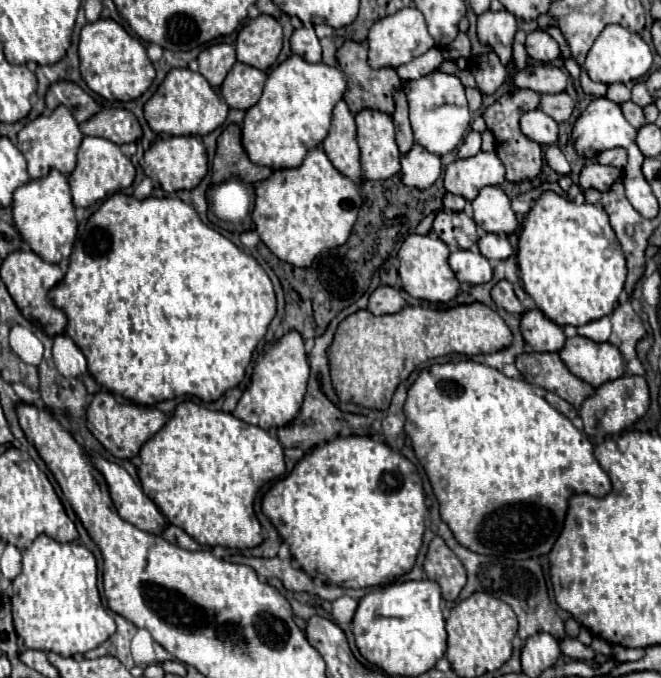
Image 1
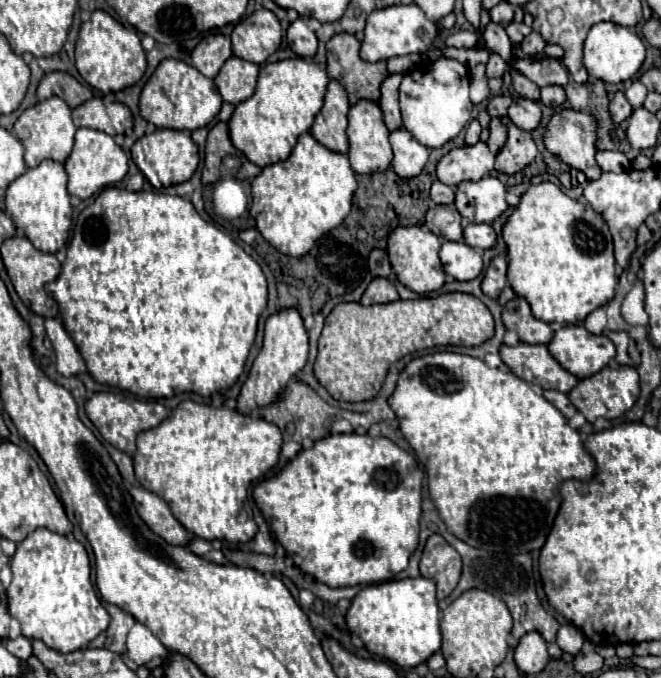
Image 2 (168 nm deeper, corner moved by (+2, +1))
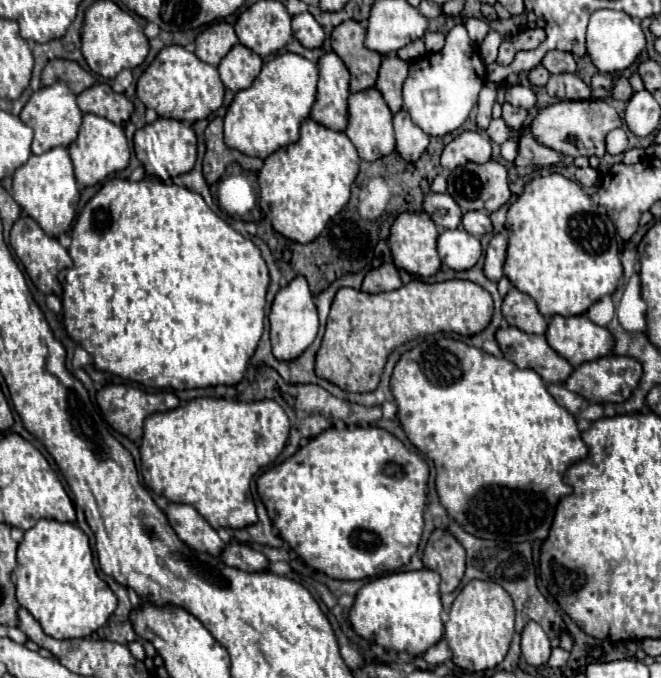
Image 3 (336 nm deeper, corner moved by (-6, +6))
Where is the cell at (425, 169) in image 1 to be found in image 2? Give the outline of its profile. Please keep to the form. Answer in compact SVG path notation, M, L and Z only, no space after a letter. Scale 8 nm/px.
M398 129L390 133L390 145L394 149L392 167L398 177L416 177L428 163L430 151L420 145L406 129Z

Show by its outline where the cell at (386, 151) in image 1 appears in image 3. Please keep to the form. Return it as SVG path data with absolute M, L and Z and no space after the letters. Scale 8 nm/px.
M368 88L364 92L350 94L346 136L352 140L352 144L358 150L358 156L362 160L378 160L378 158L394 152L396 140L394 140L394 130L392 130L392 112L376 88Z

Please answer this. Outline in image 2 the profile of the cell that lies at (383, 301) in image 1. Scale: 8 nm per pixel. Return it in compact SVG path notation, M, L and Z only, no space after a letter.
M374 279L368 289L364 291L362 295L362 305L378 305L378 303L392 303L392 301L398 301L398 291L396 287L388 281L388 279Z

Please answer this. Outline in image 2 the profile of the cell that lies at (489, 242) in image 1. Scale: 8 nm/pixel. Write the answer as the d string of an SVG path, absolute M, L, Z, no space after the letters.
M468 223L466 229L464 229L464 243L474 247L474 249L490 249L496 245L496 233L492 229L492 225L486 225L486 223Z

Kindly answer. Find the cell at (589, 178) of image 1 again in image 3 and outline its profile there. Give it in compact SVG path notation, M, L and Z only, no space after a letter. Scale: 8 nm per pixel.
M576 100L576 102L556 102L538 110L536 118L530 124L530 132L536 142L566 154L566 156L598 156L606 154L606 134L622 126L618 112L604 100Z

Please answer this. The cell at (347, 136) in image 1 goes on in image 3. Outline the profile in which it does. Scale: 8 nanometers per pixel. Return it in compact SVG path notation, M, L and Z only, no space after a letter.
M334 52L318 60L318 90L310 118L332 130L344 130L348 124L348 68Z

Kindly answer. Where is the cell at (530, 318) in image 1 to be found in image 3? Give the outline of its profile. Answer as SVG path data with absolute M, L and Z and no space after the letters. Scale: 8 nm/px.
M510 288L504 296L502 316L510 326L526 334L544 334L546 330L546 318L538 312L536 302L518 288Z

